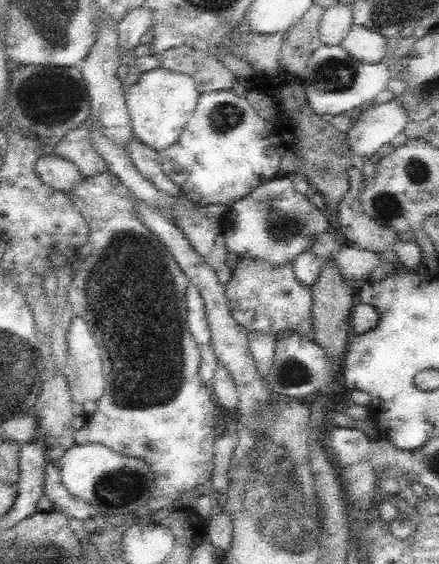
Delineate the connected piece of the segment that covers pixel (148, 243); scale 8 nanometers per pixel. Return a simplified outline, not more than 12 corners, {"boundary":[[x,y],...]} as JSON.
{"boundary":[[108,170],[69,195],[92,250],[67,287],[106,383],[78,445],[210,480],[190,279]]}

